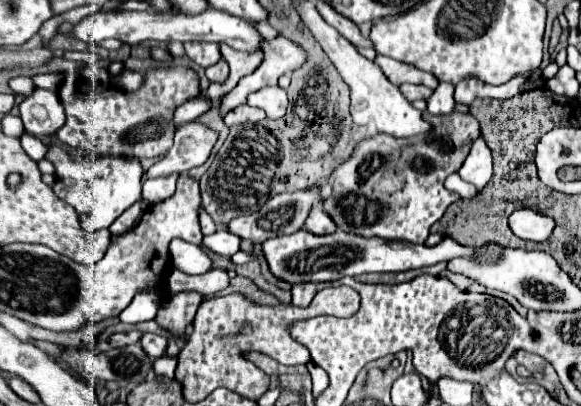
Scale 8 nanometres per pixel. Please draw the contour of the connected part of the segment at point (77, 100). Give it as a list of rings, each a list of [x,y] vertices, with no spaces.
[[[159,66],[159,68],[145,70],[141,88],[133,92],[117,90],[117,86],[111,86],[111,88],[101,86],[99,94],[85,94],[79,88],[79,82],[77,86],[69,86],[69,80],[65,80],[59,86],[59,98],[65,106],[67,120],[63,128],[59,128],[57,138],[61,138],[61,142],[73,148],[81,148],[91,154],[123,154],[123,156],[137,156],[137,158],[159,158],[173,144],[173,134],[175,134],[173,116],[175,116],[177,106],[185,104],[191,96],[199,96],[199,94],[201,94],[199,76],[195,70],[185,68],[185,66]]]

